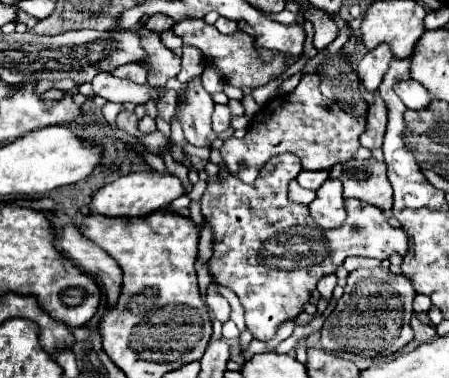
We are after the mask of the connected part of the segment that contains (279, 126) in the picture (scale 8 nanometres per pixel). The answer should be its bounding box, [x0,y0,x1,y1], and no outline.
[220,73,366,183]

